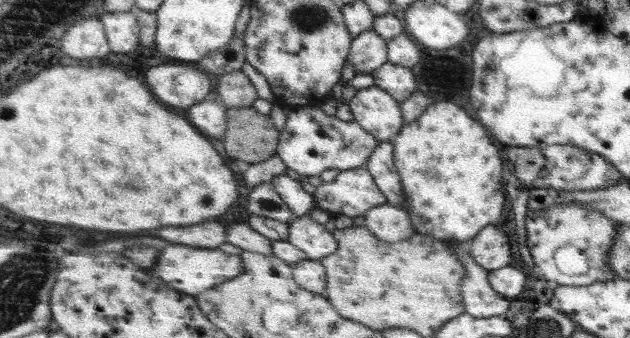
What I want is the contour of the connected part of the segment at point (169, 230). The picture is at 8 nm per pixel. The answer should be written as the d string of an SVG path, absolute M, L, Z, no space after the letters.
M217 221L199 223L199 227L165 227L159 231L151 231L155 237L163 237L173 243L199 247L199 249L217 249L221 243L227 243L227 227Z

